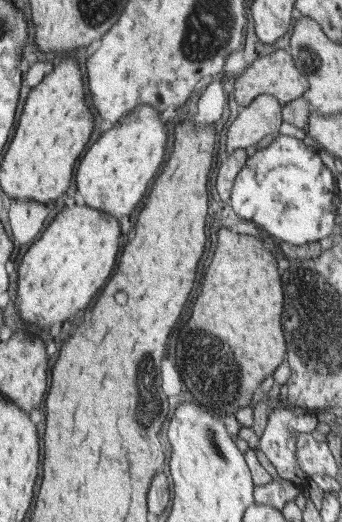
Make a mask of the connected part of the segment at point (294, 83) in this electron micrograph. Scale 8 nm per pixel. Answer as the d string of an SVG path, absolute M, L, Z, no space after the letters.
M279 49L273 54L253 58L251 66L245 70L235 81L235 100L242 107L249 106L254 98L259 95L271 95L277 98L281 106L290 100L295 100L303 96L309 88L308 77L306 77L297 67L293 57L285 50Z

